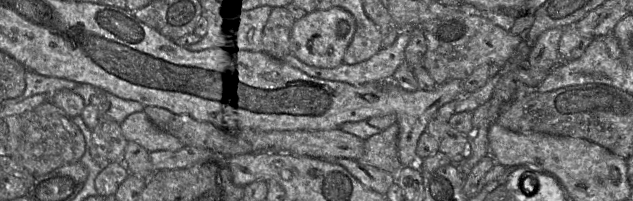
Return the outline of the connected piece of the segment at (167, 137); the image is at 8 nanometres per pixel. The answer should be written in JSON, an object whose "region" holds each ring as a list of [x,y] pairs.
{"region":[[[145,112],[132,113],[120,125],[128,142],[136,142],[148,152],[178,151],[184,146],[178,138],[159,129]]]}

